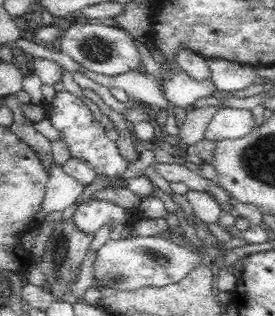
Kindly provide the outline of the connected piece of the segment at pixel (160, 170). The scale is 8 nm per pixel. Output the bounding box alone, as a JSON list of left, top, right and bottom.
[152,160,232,211]

